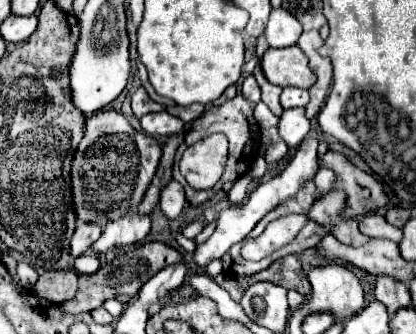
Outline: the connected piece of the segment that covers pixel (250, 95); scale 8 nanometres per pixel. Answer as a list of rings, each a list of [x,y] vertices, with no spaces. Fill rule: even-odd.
[[[249,75],[241,85],[241,93],[249,103],[259,103],[261,101],[261,87],[257,85],[253,75]]]

